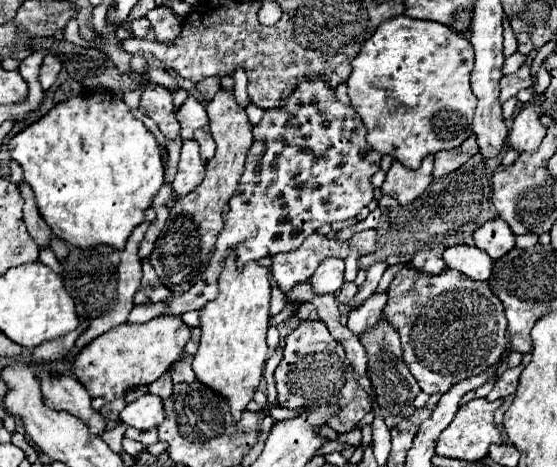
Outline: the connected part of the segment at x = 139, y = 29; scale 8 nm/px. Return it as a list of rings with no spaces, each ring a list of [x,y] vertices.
[[[136,18],[136,20],[132,20],[132,32],[134,32],[136,38],[146,38],[146,34],[150,32],[148,18]]]

